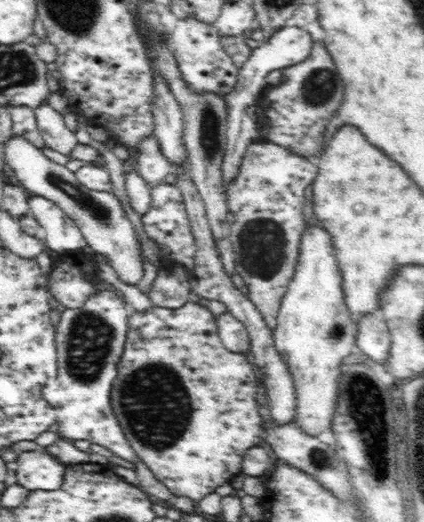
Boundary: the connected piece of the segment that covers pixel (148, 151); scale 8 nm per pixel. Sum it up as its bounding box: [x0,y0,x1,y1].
[137,134,175,185]

